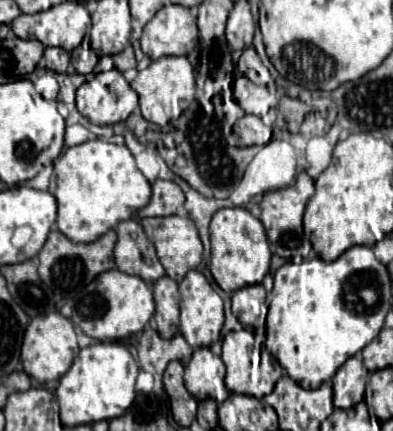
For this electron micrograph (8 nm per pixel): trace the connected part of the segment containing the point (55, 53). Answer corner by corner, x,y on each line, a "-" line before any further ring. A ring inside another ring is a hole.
45,48
45,68
51,72
65,72
69,68
69,52
63,48

